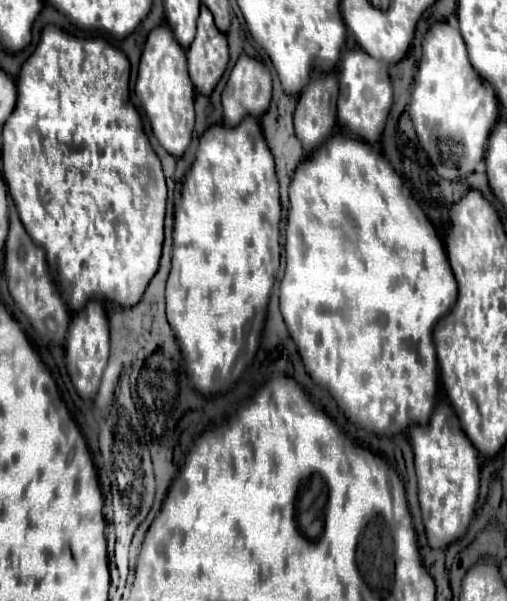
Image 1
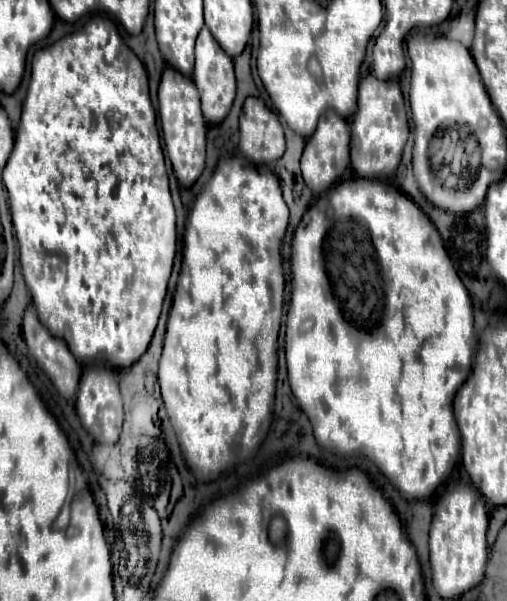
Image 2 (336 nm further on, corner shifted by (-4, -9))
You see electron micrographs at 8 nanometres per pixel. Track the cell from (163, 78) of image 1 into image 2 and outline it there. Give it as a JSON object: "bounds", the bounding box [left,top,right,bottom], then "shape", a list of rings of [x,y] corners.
{"bounds":[158,68,206,188],"shape":[[[174,68],[164,70],[158,90],[160,122],[162,122],[162,139],[166,154],[172,162],[174,174],[184,188],[190,188],[204,170],[206,156],[206,122],[200,112],[200,98],[194,80],[180,74]]]}

